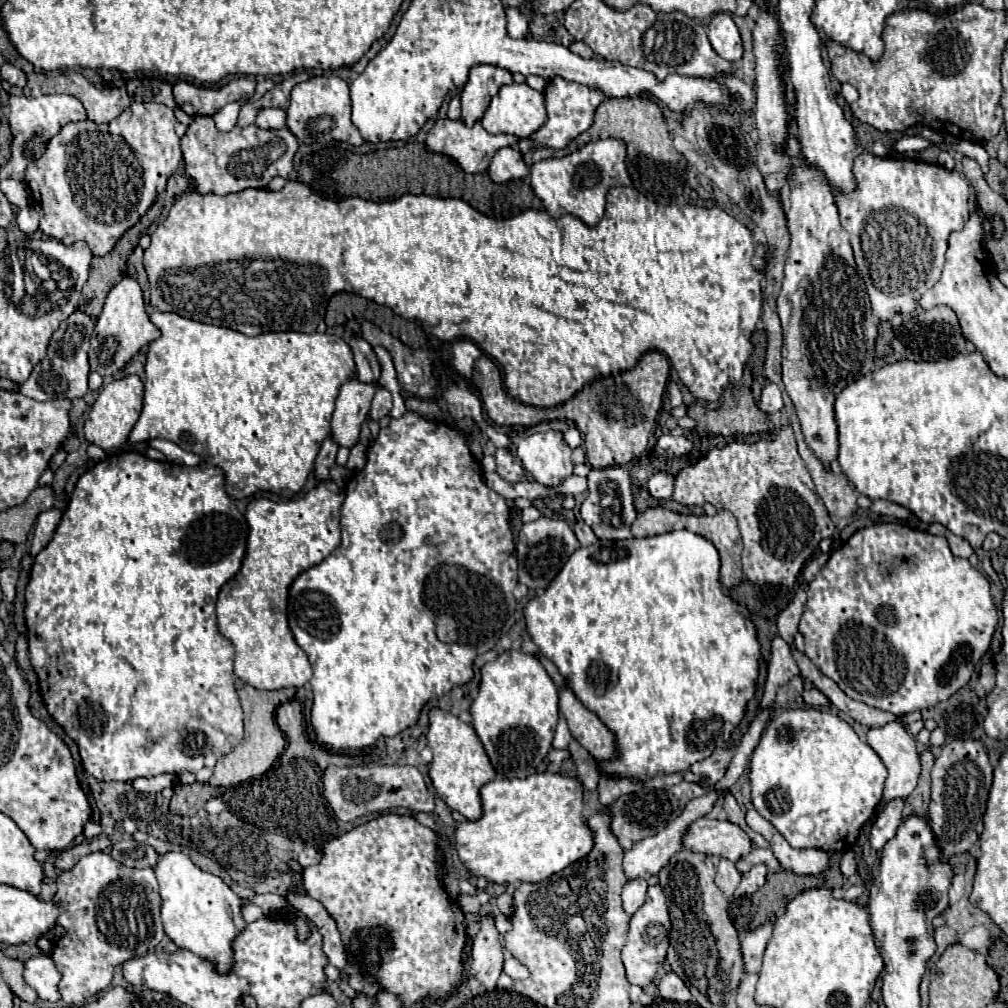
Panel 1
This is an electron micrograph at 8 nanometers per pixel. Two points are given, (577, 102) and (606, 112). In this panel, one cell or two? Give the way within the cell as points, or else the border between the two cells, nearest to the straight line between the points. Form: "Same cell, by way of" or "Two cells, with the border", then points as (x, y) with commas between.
Two cells, with the border (540, 146), (550, 147), (554, 150), (565, 148), (579, 135), (588, 131), (589, 127), (592, 127), (597, 107), (606, 98)

